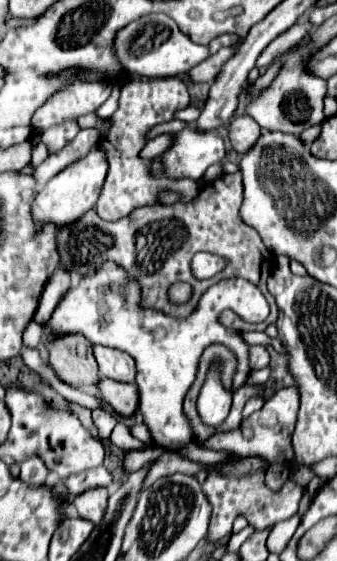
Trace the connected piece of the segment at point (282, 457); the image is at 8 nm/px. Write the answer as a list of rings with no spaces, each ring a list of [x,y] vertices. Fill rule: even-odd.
[[[297,386],[283,388],[275,392],[269,400],[265,400],[263,408],[255,414],[251,414],[247,420],[241,422],[239,428],[231,432],[219,432],[205,440],[201,448],[211,448],[211,450],[229,450],[239,456],[261,456],[269,464],[285,464],[285,466],[295,466],[295,456],[291,448],[291,434],[297,422],[297,412],[299,412],[299,390]]]

